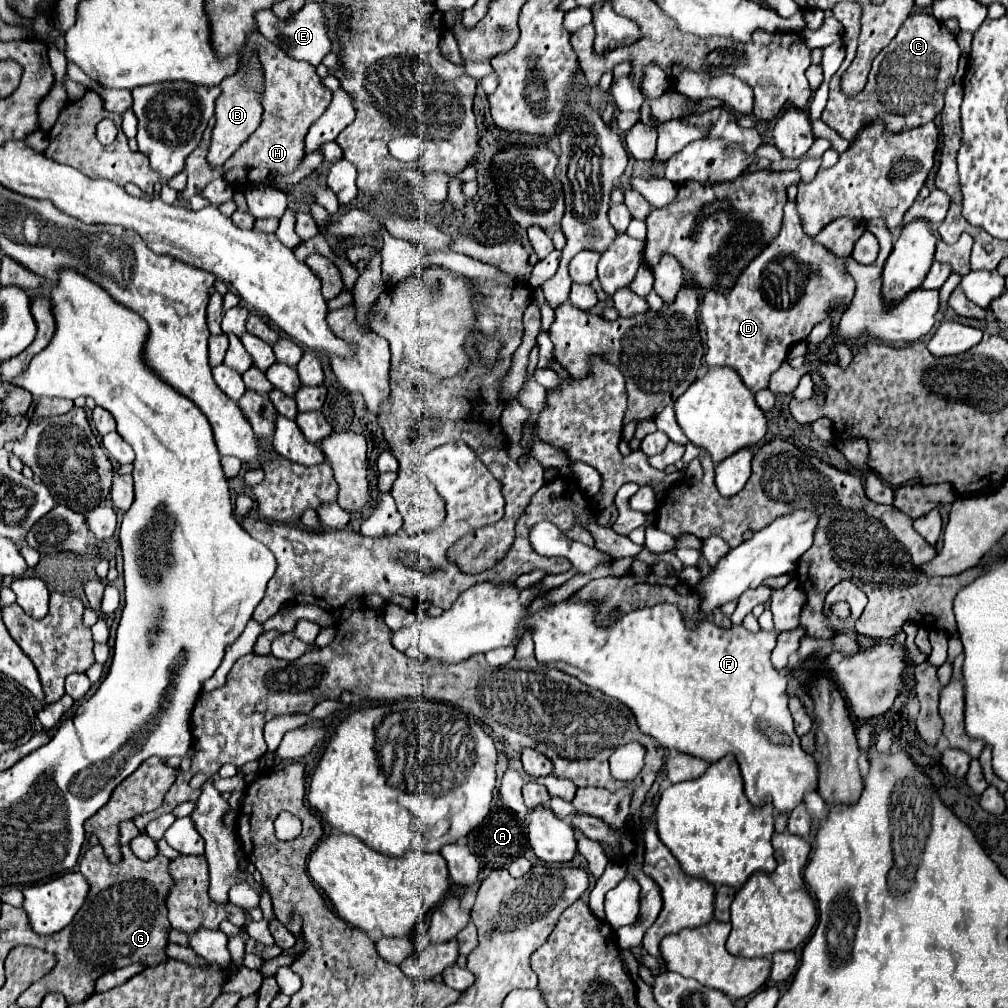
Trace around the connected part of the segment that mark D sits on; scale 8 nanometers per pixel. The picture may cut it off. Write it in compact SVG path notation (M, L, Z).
M786 202L780 234L740 272L740 276L736 278L736 282L730 286L728 292L708 290L706 296L704 296L704 300L702 300L702 310L700 310L700 314L702 314L702 322L704 322L704 326L706 326L706 364L708 364L708 366L730 366L730 368L734 368L734 370L740 374L742 382L746 384L746 388L748 388L750 392L758 392L758 390L768 388L770 376L782 366L782 362L786 360L790 348L792 348L794 344L806 340L806 336L810 334L810 330L812 330L818 322L822 322L822 320L830 314L830 310L832 310L834 306L838 306L838 300L848 300L848 304L850 304L852 298L854 298L854 288L856 288L856 286L854 286L854 280L852 280L852 276L846 272L846 266L844 266L842 258L834 256L830 250L824 250L822 244L818 244L818 242L814 242L814 238L806 236L804 230L802 230L802 226L800 226L800 218L798 218L798 212L796 212L796 202Z

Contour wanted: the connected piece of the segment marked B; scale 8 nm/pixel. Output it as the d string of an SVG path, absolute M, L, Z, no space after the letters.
M252 56L248 66L240 62L240 68L234 76L226 78L222 84L222 96L216 102L216 126L212 130L212 144L208 150L208 164L218 168L222 166L238 148L240 144L258 128L262 120L262 106L260 106L260 92L262 92L262 70L258 58Z

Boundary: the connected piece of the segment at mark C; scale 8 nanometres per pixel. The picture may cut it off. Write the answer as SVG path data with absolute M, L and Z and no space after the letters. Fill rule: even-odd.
M838 2L832 8L832 12L844 26L842 42L846 48L846 58L840 70L830 80L830 98L820 116L822 122L850 142L854 142L856 134L866 124L878 118L882 118L892 132L902 132L932 122L942 112L944 90L952 84L960 58L960 48L950 30L942 22L932 18L932 14L926 12L910 14L912 18L904 20L904 24L898 30L898 36L882 50L882 54L874 58L864 90L856 96L844 96L840 88L840 76L856 56L862 9L856 2Z

